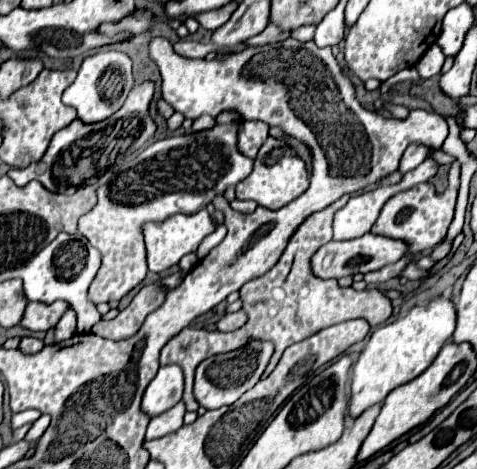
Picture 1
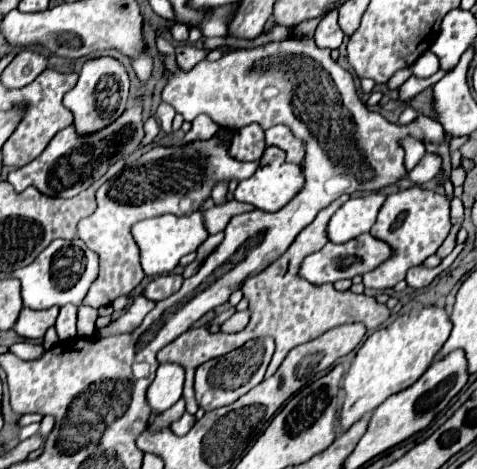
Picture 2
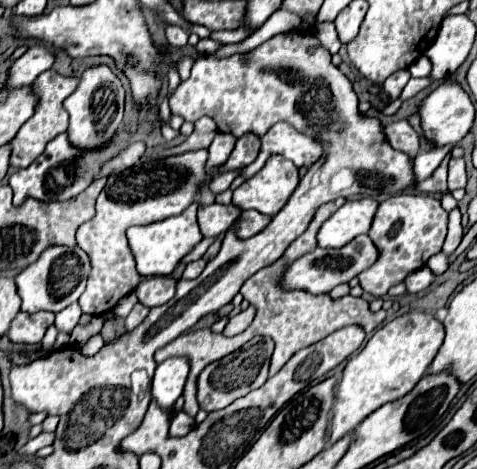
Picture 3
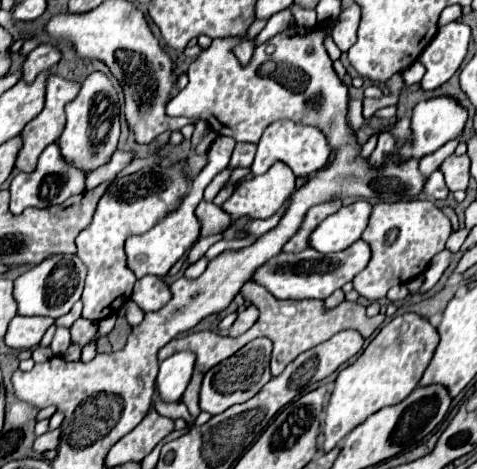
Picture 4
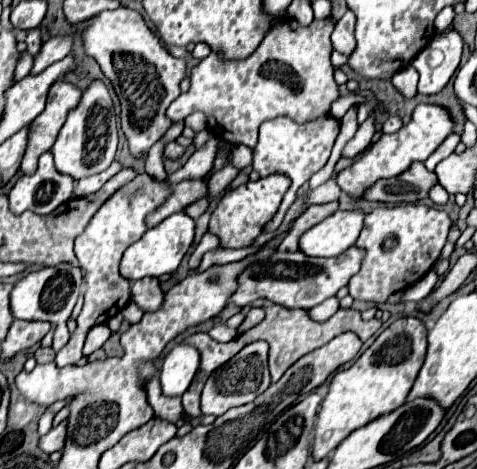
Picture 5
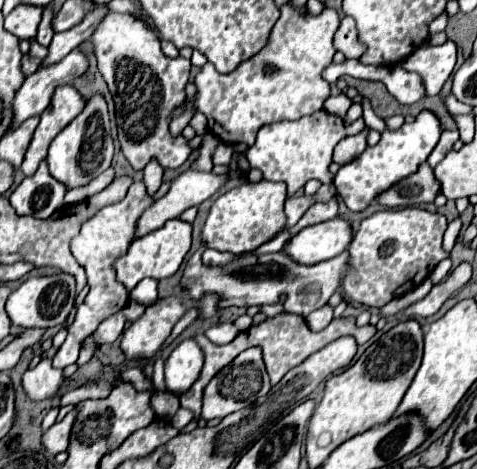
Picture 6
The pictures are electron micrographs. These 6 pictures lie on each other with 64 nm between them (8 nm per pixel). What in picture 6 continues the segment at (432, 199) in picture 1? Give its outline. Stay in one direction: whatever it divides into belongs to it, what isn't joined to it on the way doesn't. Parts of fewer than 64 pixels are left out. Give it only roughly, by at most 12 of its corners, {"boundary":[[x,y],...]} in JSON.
{"boundary":[[380,210],[350,244],[344,294],[384,306],[448,254],[448,220]]}

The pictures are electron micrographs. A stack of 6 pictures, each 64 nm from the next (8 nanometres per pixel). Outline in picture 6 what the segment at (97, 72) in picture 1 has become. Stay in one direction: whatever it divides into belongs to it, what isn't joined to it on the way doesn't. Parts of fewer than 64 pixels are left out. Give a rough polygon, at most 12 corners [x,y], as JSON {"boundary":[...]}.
{"boundary":[[96,92],[50,144],[56,180],[76,188],[110,166],[108,104]]}

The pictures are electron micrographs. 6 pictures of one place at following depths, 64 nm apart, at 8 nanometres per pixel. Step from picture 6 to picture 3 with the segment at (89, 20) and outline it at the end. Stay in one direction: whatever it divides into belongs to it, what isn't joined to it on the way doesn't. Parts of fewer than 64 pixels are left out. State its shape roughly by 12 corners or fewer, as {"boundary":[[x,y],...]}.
{"boundary":[[28,48],[8,70],[8,88],[32,86],[54,54]]}

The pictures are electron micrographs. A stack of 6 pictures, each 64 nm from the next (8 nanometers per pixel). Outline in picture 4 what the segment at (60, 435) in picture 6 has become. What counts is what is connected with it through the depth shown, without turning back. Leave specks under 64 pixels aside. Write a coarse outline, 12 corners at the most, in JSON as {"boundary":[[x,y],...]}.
{"boundary":[[60,430],[46,432],[34,440],[34,452],[58,448]]}

